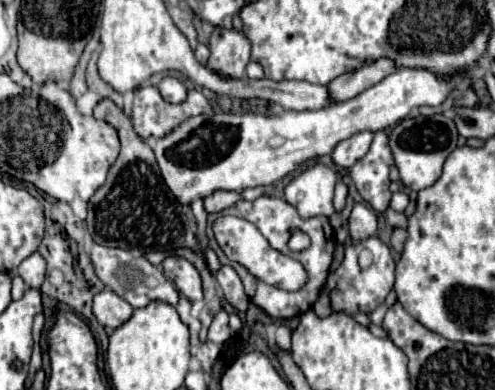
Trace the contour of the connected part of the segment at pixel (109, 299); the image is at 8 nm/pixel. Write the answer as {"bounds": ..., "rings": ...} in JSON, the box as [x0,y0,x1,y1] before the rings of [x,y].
{"bounds":[92,289,134,329],"rings":[[[104,289],[94,297],[92,311],[100,325],[112,327],[112,329],[126,323],[134,313],[132,305],[128,305],[122,297],[116,297],[116,293],[112,293],[110,289]]]}

